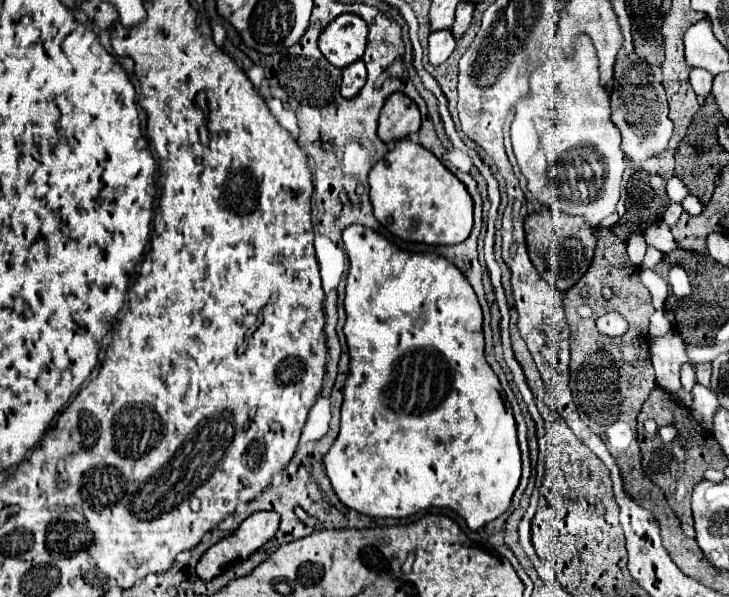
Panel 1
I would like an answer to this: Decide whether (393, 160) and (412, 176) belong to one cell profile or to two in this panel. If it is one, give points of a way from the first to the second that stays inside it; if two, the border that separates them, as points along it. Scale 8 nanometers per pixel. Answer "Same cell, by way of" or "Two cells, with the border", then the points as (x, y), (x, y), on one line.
Same cell, by way of (400, 165)

